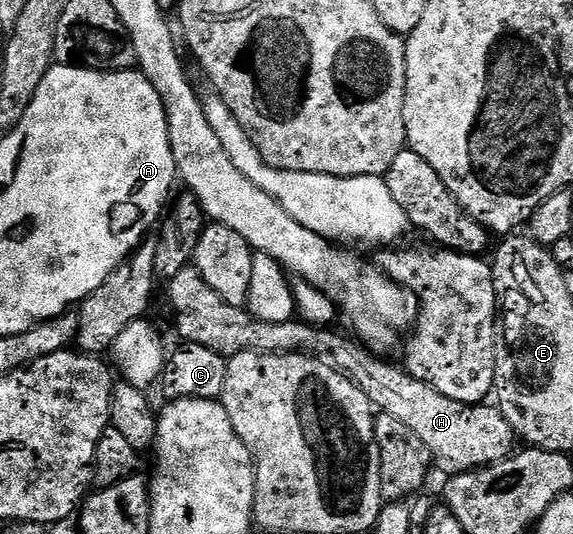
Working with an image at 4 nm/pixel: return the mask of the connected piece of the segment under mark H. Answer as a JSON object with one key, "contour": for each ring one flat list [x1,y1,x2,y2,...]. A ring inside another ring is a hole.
{"contour":[[193,266,180,270,168,282,170,288,170,308,174,311,174,324,185,343,208,346,216,354,232,357,241,352,305,352,307,356,332,366,332,370,343,372,374,405,378,412,392,414,392,418,404,422,420,442,430,451,433,467,446,472,447,477,459,476,461,472,473,472,475,468,485,468,511,455,510,423,489,403,465,404,456,398,444,398,425,380,412,378,405,367,385,364,381,355,363,346,357,339,349,340,338,332,330,332,329,327,307,324,298,318,283,324,269,324,258,320,246,308,228,306]]}

